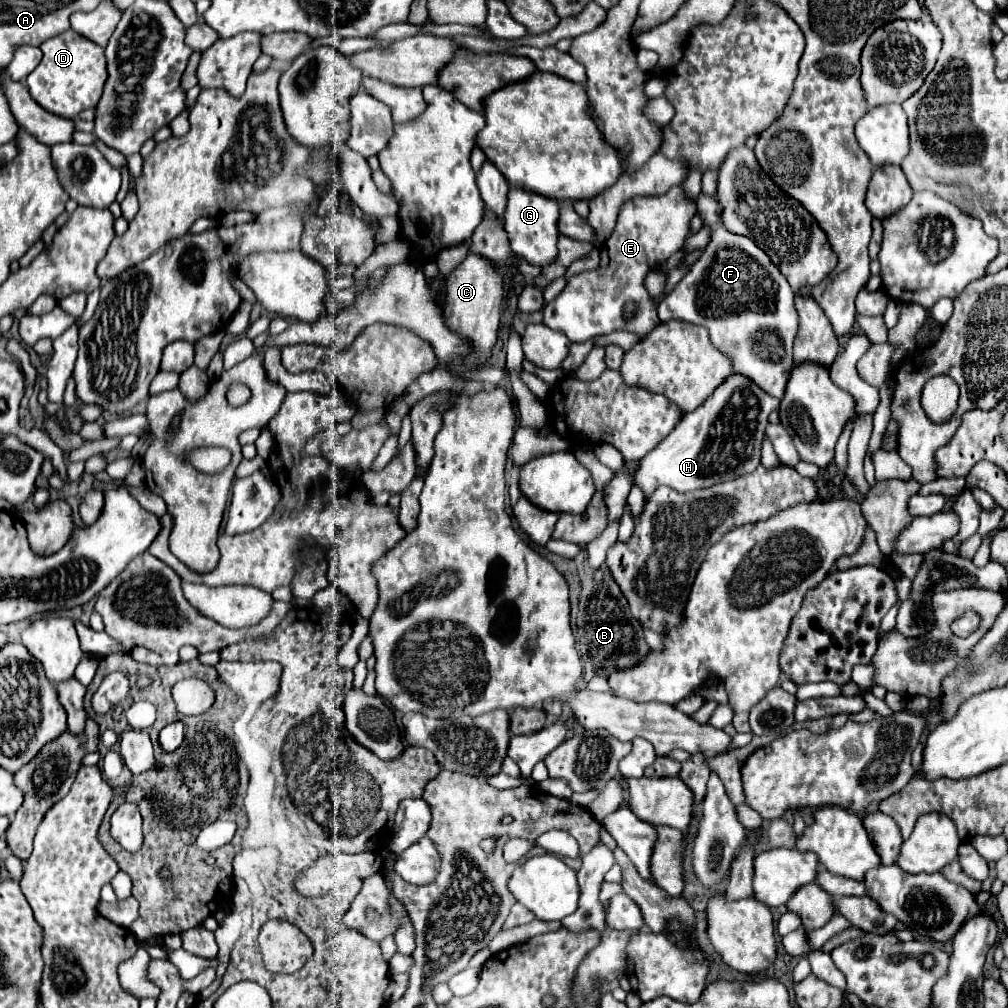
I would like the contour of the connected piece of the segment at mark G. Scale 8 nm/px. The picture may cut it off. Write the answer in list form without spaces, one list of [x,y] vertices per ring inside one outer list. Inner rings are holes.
[[[511,187],[509,203],[503,217],[503,227],[509,235],[511,249],[515,255],[539,267],[553,263],[553,259],[557,257],[557,239],[559,239],[557,221],[559,221],[559,205],[555,199],[525,191],[521,187]]]

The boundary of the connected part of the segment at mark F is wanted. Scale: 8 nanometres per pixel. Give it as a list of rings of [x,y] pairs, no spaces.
[[[723,225],[711,231],[711,239],[703,249],[701,257],[689,267],[687,275],[675,285],[675,289],[657,307],[661,321],[681,319],[687,323],[703,325],[711,333],[711,343],[719,347],[723,355],[729,355],[733,371],[749,375],[769,395],[781,399],[789,373],[793,369],[793,339],[797,335],[797,311],[793,307],[793,291],[787,279],[771,263],[753,239],[727,231]]]

